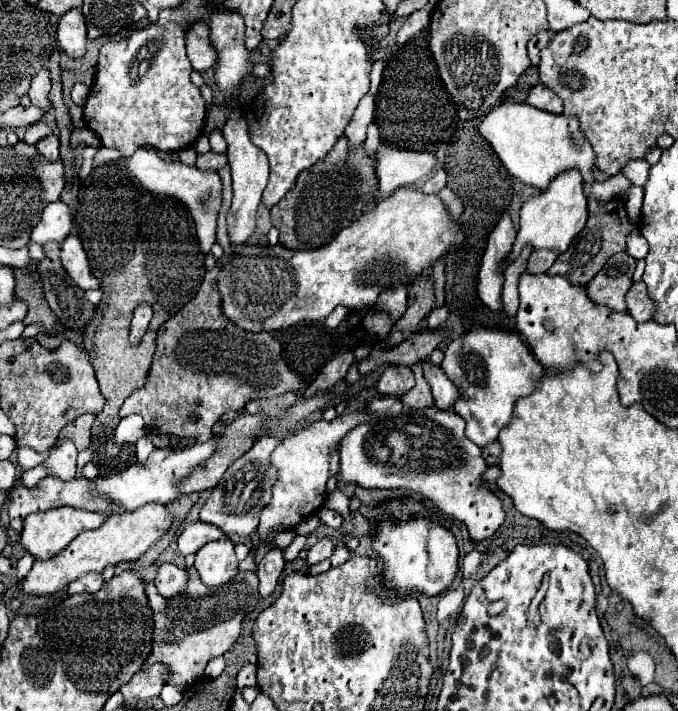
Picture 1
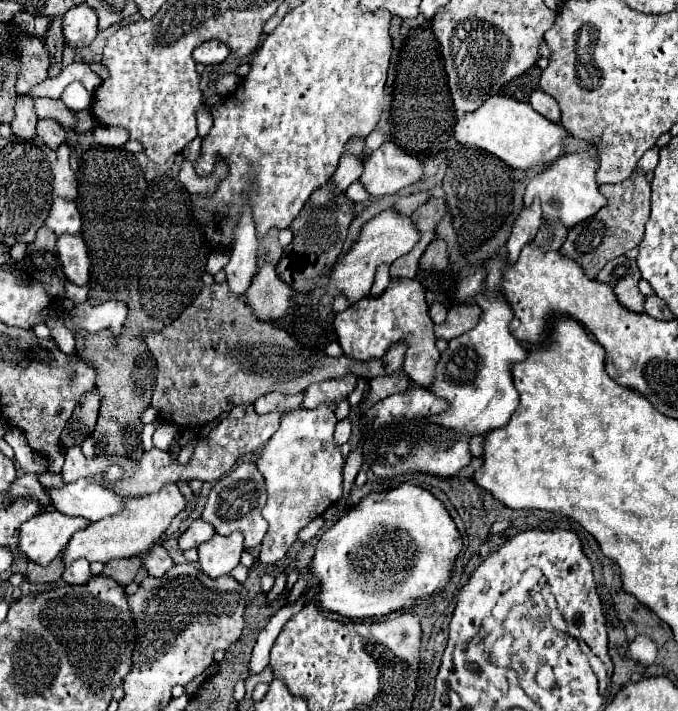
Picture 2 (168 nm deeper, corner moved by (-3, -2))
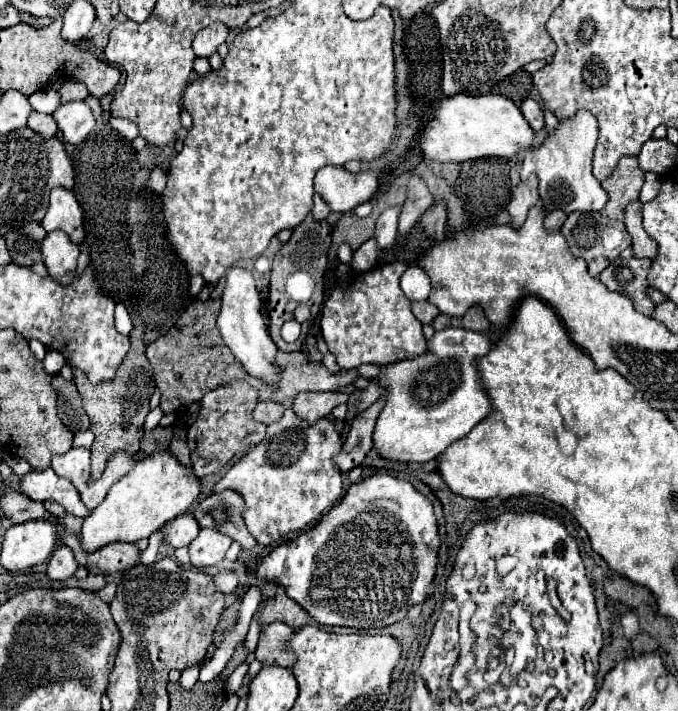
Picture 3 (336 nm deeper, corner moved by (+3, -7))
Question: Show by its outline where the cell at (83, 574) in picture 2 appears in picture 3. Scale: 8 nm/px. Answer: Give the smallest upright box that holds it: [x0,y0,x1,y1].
[47,545,77,581]

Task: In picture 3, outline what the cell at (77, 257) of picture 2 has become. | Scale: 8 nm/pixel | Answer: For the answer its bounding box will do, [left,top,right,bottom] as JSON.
[41,231,79,285]

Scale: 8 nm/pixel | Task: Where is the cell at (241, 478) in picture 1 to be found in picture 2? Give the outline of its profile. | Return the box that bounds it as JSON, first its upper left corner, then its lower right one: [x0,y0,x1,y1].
[203,460,267,550]

